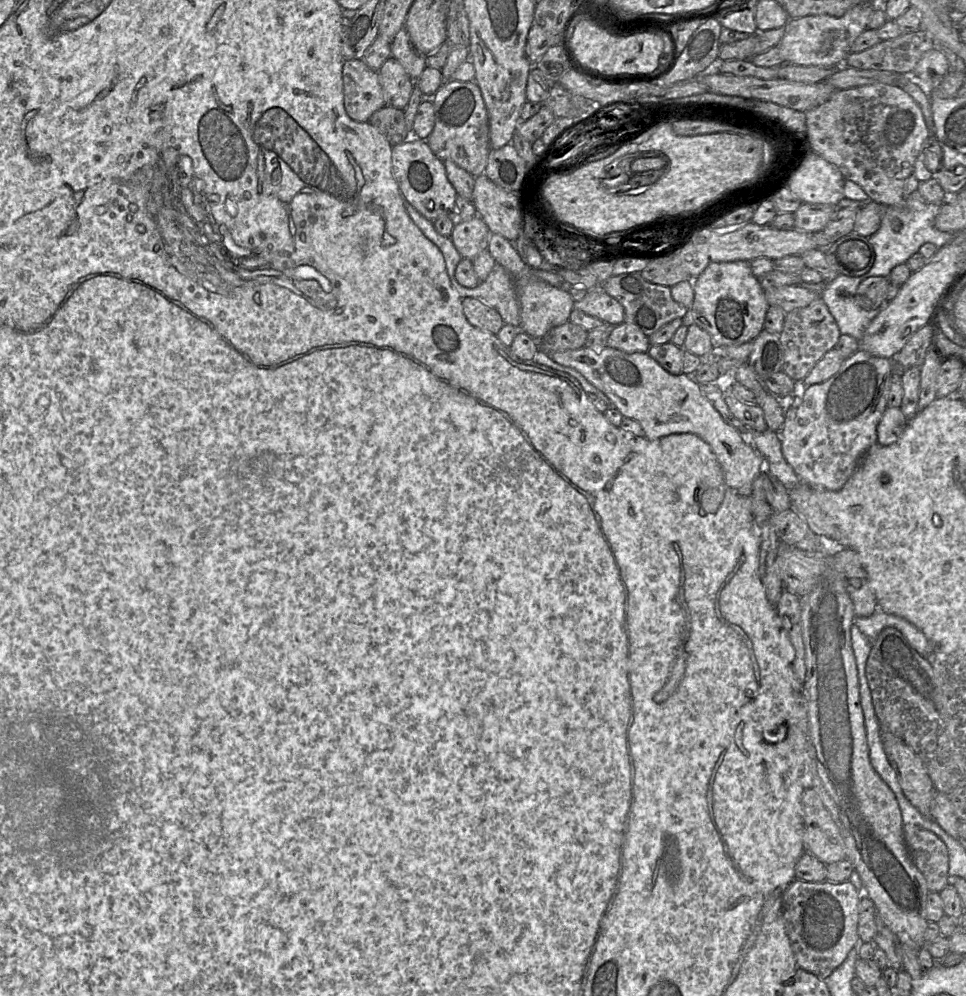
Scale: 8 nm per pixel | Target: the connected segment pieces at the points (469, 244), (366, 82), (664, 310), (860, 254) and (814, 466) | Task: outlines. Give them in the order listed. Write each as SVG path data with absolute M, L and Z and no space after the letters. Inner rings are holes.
M478 215L454 225L450 238L462 258L473 260L479 253L488 249L492 233Z
M362 59L344 62L342 68L344 107L357 122L369 122L370 117L385 106L378 71L370 69Z
M640 272L611 276L602 283L602 287L624 307L625 322L635 325L647 336L652 335L674 319L683 318L688 312L687 307L673 299L671 287L651 283L645 280Z
M856 232L845 235L823 249L826 260L838 274L862 276L873 266L874 249L868 237Z
M859 349L845 359L839 371L825 382L801 386L787 401L785 422L779 432L782 452L801 481L813 489L840 490L861 463L863 456L878 443L877 427L888 407L895 368L892 360Z

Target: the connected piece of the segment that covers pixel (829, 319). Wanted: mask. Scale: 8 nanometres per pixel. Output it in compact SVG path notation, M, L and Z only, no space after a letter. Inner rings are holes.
M821 297L806 307L786 313L784 326L780 333L783 346L782 370L797 383L803 382L822 357L835 348L841 334L835 318Z

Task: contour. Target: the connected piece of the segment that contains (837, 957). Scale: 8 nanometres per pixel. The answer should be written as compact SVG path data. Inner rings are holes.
M795 879L782 895L781 917L798 968L825 980L859 943L858 907L863 893L850 881L806 882Z

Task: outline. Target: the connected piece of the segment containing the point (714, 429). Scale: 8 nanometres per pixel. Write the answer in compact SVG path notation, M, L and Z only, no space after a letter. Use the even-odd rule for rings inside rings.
M584 346L546 354L557 363L576 369L603 391L624 417L641 424L649 440L675 433L693 433L701 437L716 455L728 487L748 494L754 480L765 471L764 458L738 429L722 417L692 375L669 373L648 352L626 353L609 346L602 350Z

